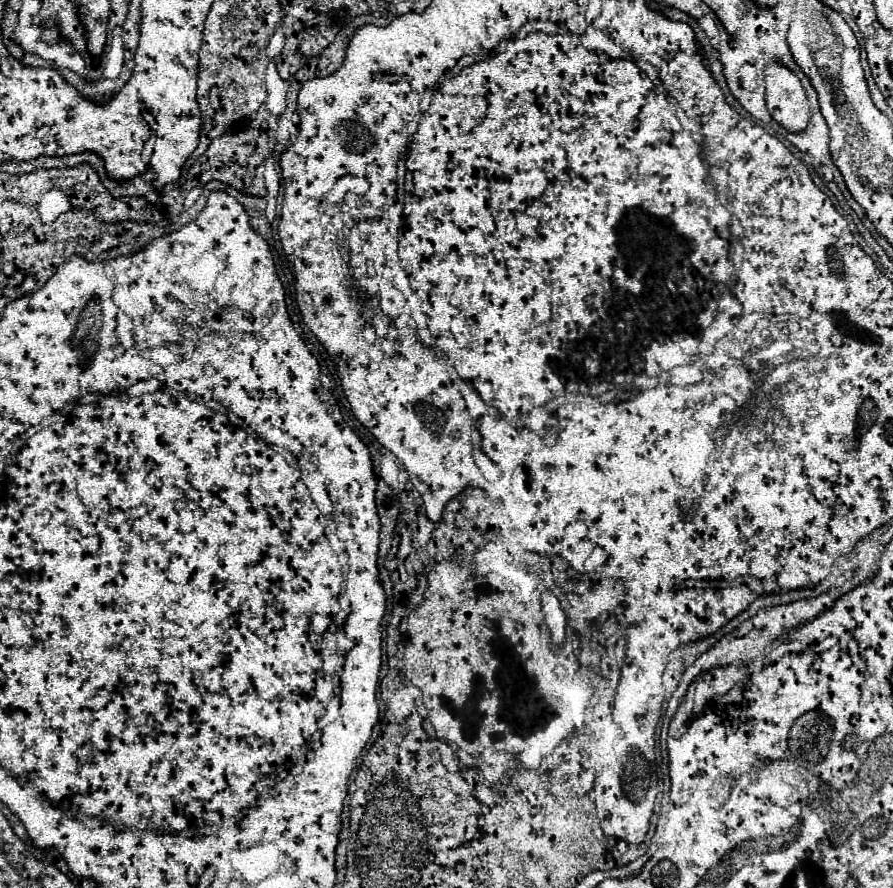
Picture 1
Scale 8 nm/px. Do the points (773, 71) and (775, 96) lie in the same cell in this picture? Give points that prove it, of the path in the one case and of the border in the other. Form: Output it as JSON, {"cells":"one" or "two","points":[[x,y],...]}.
{"cells":"one","points":[[777,83]]}

